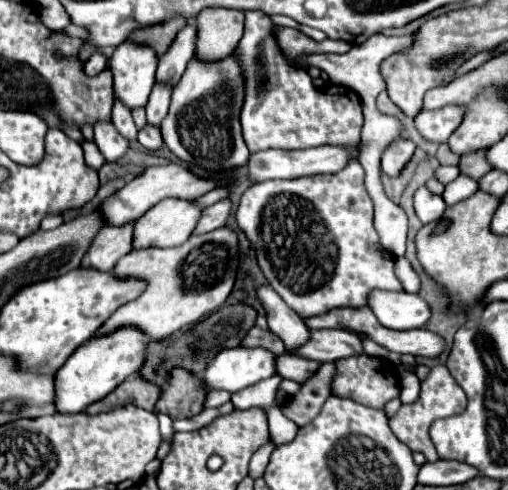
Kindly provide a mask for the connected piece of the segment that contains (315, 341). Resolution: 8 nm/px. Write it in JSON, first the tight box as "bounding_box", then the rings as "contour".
{"bounding_box":[292,329,362,363],"contour":[[[312,329],[310,341],[306,341],[306,345],[302,345],[302,349],[292,355],[300,355],[318,363],[328,363],[358,353],[362,353],[362,343],[356,333],[344,329]]]}

